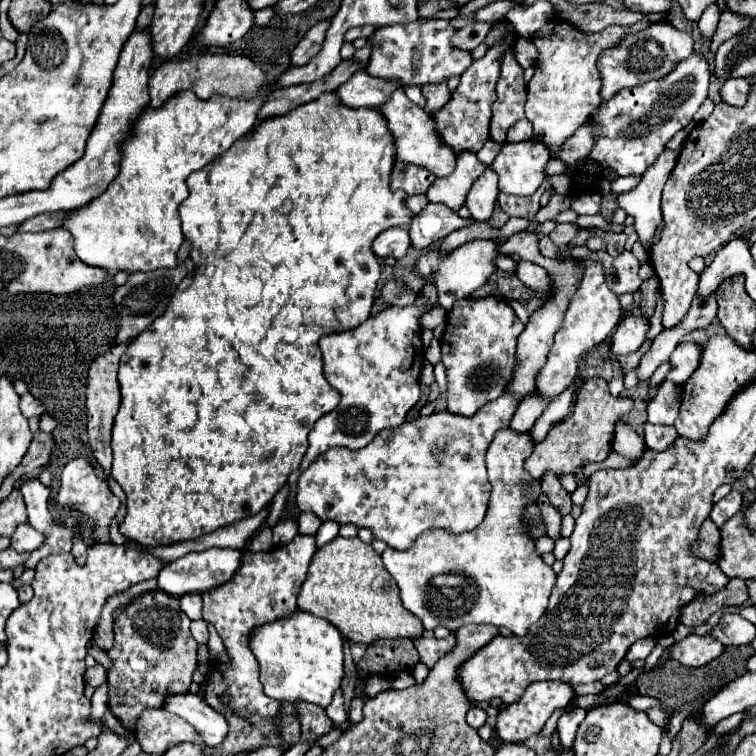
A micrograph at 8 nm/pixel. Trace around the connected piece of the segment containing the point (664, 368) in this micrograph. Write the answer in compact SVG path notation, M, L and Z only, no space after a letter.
M666 361L666 363L662 363L656 371L654 371L654 375L650 377L650 397L654 397L654 393L656 393L656 389L658 389L658 385L664 381L664 377L666 377L666 373L670 371L670 363Z

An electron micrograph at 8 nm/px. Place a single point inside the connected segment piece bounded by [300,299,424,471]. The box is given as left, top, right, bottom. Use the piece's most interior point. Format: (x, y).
(376, 367)

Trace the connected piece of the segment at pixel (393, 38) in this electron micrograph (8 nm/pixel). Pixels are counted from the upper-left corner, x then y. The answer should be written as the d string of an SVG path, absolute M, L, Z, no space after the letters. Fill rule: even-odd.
M416 19L412 23L396 23L376 29L368 43L372 47L366 71L372 77L400 79L404 85L442 83L450 77L460 77L472 65L472 53L452 47L456 27L450 19Z

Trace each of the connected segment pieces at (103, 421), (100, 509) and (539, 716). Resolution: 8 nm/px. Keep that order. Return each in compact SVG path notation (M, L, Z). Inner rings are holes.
M118 345L114 349L110 349L106 355L102 355L100 359L96 359L90 367L88 373L88 387L86 387L86 431L88 431L88 439L90 439L90 447L94 451L94 457L98 459L98 463L104 467L104 471L110 471L110 463L112 463L112 449L110 449L110 431L112 431L112 423L114 423L114 415L118 411L120 405L120 389L118 389L118 361L124 353L124 345Z
M68 463L62 471L62 485L60 491L56 495L56 501L60 505L74 505L76 509L84 511L84 515L94 519L94 535L98 541L110 541L108 535L108 523L110 519L116 515L118 507L120 507L120 499L116 499L116 495L112 495L112 489L108 487L108 483L104 479L98 479L92 465L90 463Z
M536 681L532 685L526 687L524 695L520 697L520 701L504 707L498 713L498 723L496 723L496 733L502 741L508 743L516 743L516 741L526 741L530 735L540 733L542 727L546 725L546 721L550 719L550 715L556 709L564 709L572 699L574 699L574 687L570 683L564 681Z

